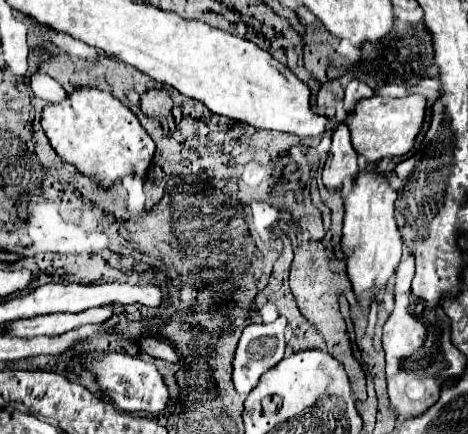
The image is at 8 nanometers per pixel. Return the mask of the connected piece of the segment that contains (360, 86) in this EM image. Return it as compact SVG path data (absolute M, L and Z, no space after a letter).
M353 78L345 88L345 98L343 98L345 112L351 112L355 108L355 102L359 102L359 98L371 98L371 96L375 96L373 88L369 88L359 78Z

